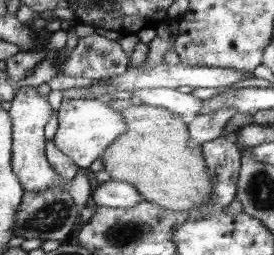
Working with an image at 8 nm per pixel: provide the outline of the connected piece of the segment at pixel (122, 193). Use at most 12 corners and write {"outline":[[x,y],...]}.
{"outline":[[111,179],[95,185],[96,206],[129,209],[144,197],[133,184]]}

